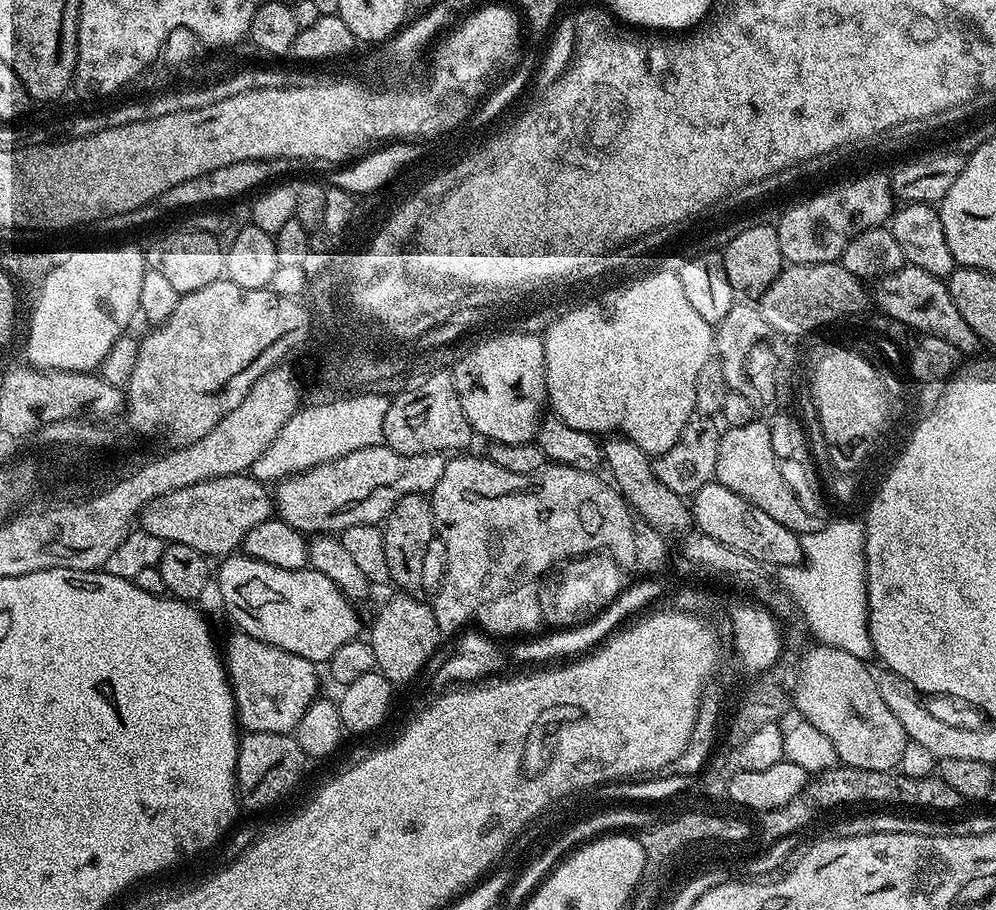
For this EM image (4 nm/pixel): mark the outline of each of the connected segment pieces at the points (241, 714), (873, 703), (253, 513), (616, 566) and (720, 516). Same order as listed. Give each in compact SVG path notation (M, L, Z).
M239 630L233 631L233 636L228 640L228 652L226 648L226 664L230 669L230 680L234 685L234 691L236 694L236 707L238 709L238 724L245 733L250 732L286 732L289 734L295 733L298 722L302 722L302 714L306 714L306 710L312 704L313 700L317 699L318 692L316 692L316 687L319 686L320 680L316 677L316 672L318 672L317 665L311 664L306 658L302 658L298 654L290 654L286 650L282 650L278 646L273 644L267 644L262 642L258 638L254 638L250 634L241 632Z
M827 646L809 647L800 664L800 689L794 692L794 704L802 720L830 738L841 765L872 771L893 771L910 743L902 722L894 718L882 699L874 672L865 661L846 654L846 650Z
M251 474L219 476L202 482L194 482L194 486L182 486L182 490L174 490L170 494L162 494L162 498L151 500L141 510L138 524L146 534L158 538L161 542L194 546L194 550L198 550L203 556L223 558L235 553L243 545L246 534L250 534L250 530L254 530L258 522L273 519L274 500L269 489L267 492L264 488L267 487Z
M606 552L573 557L547 573L539 584L539 604L543 621L551 627L575 627L597 616L617 599L626 587L623 567Z
M718 483L707 484L691 497L690 507L695 527L703 535L718 538L718 542L726 542L726 546L734 546L750 558L754 558L761 566L776 564L777 569L800 564L804 559L804 551L800 545L801 537L792 532L782 522L774 522L770 514L762 514L762 510L752 507L752 503Z

